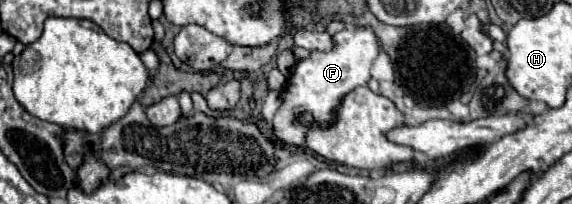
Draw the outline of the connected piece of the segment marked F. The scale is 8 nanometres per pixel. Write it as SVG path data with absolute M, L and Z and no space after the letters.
M348 26L332 36L332 50L310 52L308 58L298 60L282 90L282 106L274 116L274 134L288 146L304 146L306 128L294 122L296 114L310 112L320 126L328 126L342 96L356 86L368 84L370 66L378 50L380 42L376 42L376 34L372 34L368 26Z

